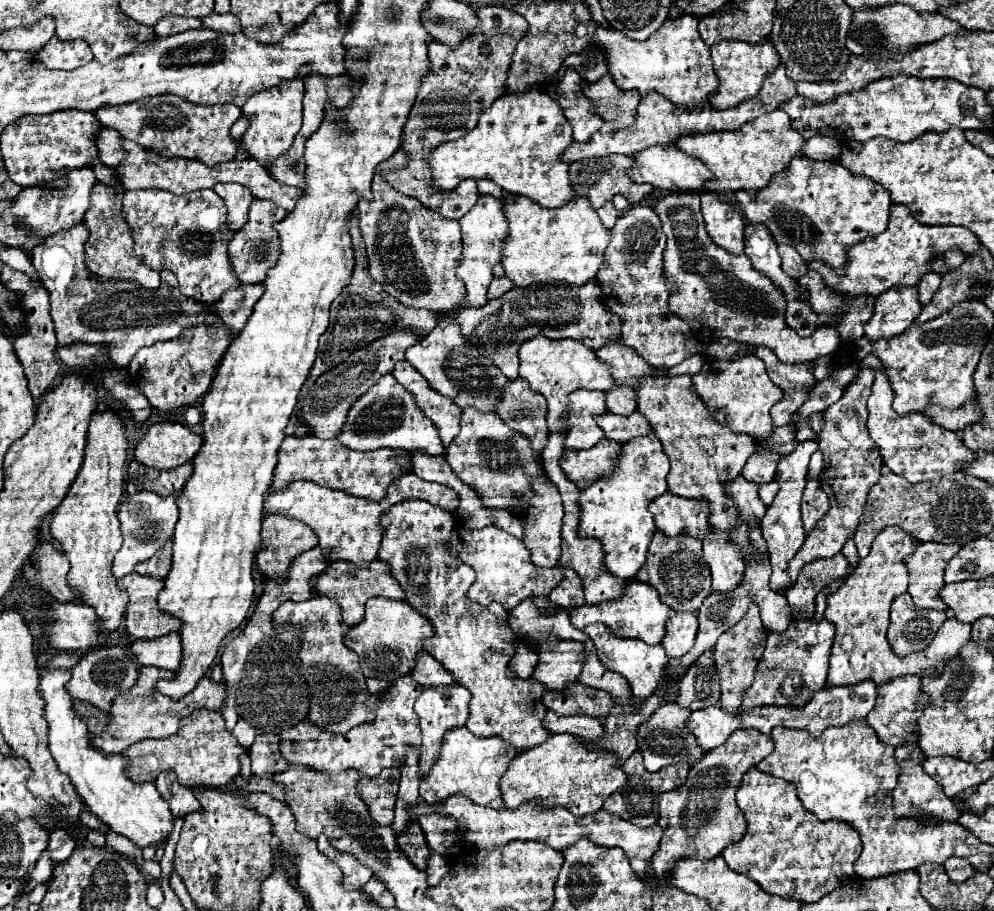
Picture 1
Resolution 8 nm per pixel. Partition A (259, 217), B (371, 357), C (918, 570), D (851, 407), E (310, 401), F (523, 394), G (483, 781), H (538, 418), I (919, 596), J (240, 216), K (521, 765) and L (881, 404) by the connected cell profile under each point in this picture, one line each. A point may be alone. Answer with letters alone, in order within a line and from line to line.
A
B E
C I
D
F H
G
J
K
L

